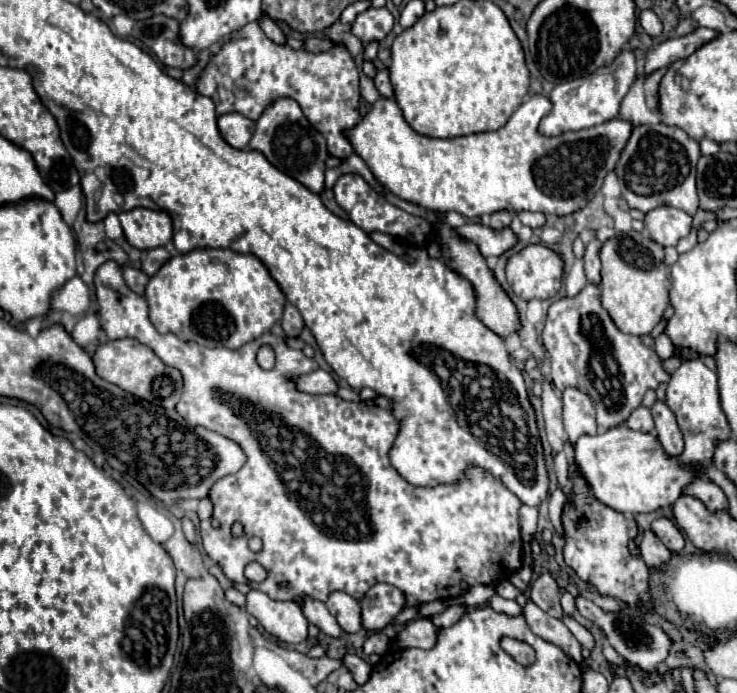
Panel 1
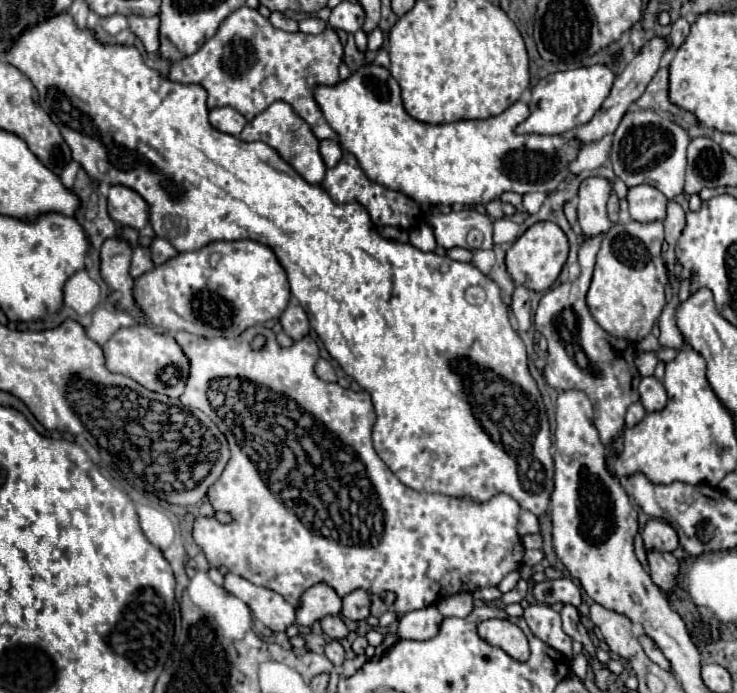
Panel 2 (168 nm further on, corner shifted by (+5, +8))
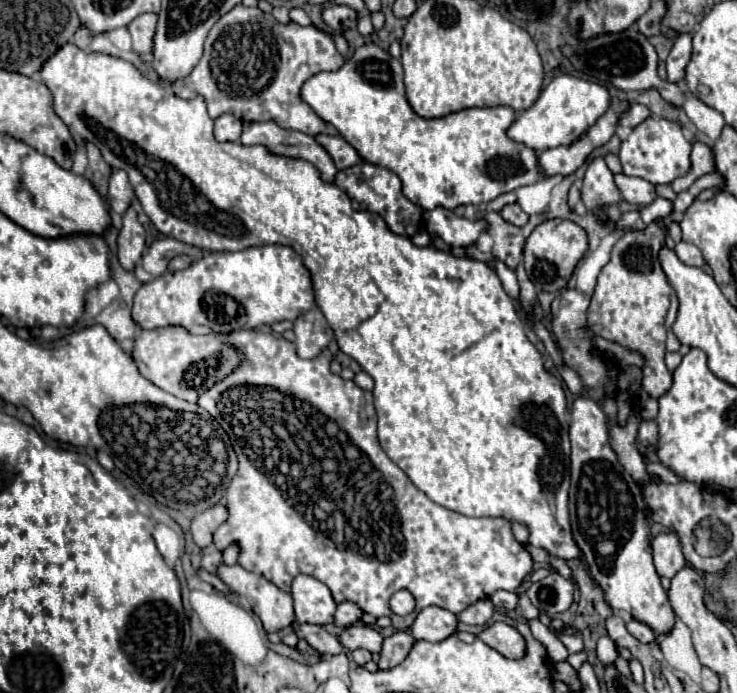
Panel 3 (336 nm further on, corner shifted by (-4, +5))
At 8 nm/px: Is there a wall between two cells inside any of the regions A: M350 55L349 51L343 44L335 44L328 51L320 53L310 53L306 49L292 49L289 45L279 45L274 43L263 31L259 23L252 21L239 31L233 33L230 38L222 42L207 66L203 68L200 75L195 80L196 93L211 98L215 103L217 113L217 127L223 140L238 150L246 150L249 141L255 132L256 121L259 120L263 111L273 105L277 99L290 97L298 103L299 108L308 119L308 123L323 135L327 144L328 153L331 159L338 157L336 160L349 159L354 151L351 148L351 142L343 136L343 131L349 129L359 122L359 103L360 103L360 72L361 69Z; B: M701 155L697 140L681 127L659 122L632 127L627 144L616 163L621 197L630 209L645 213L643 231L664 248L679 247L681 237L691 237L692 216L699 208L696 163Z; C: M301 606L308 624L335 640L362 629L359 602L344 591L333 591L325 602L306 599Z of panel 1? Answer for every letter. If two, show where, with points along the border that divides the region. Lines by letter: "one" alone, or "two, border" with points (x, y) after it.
A: two, border (218, 116), (226, 112), (238, 112), (255, 122)
B: two, border (645, 213), (655, 206), (669, 204), (684, 210), (691, 216)
C: two, border (325, 602), (326, 609), (338, 622), (344, 634)

